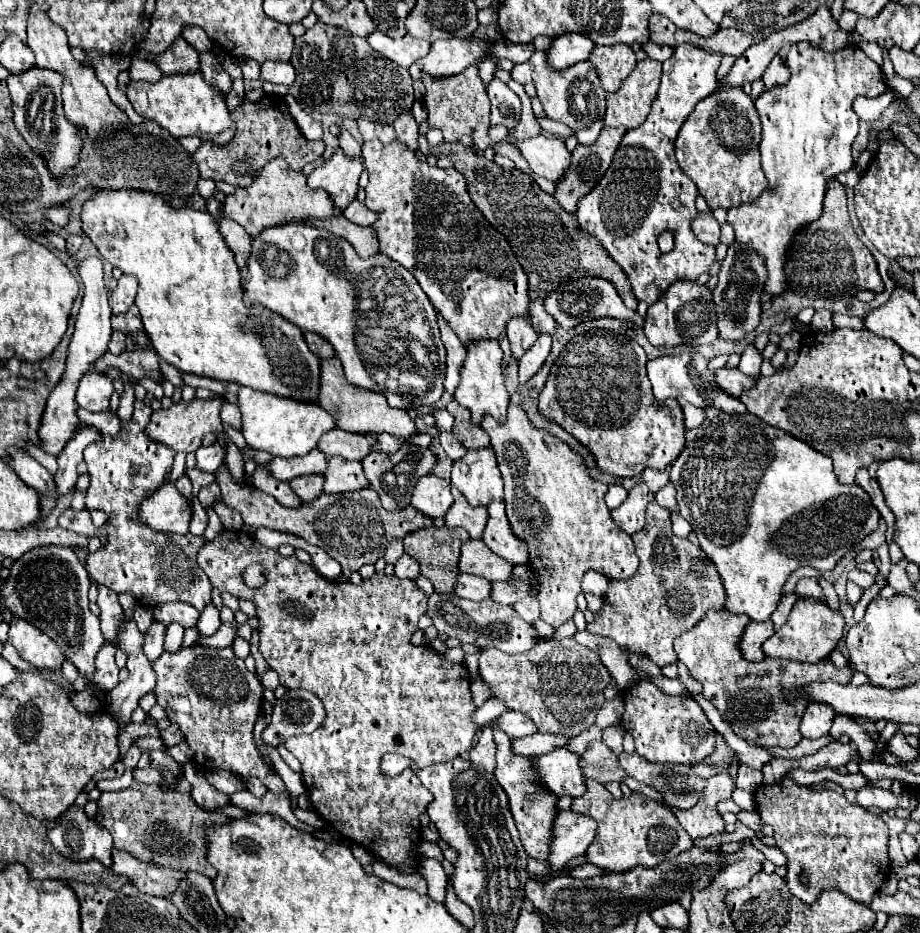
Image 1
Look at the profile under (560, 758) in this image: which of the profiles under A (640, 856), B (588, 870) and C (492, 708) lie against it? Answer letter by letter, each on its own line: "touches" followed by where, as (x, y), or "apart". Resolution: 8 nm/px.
A: touches (584, 792)
B: apart
C: apart

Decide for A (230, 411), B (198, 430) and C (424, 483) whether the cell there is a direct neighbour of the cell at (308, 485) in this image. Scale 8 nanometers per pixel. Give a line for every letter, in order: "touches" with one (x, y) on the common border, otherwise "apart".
A: apart
B: apart
C: apart

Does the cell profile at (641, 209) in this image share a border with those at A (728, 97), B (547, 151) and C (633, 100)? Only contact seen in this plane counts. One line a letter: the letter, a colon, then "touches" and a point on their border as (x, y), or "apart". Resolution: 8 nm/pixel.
A: touches (676, 138)
B: apart
C: touches (652, 100)

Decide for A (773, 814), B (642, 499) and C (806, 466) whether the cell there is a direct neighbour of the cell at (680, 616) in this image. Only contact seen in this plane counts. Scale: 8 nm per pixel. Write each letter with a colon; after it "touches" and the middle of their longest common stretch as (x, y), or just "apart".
A: apart
B: touches (644, 519)
C: touches (716, 571)

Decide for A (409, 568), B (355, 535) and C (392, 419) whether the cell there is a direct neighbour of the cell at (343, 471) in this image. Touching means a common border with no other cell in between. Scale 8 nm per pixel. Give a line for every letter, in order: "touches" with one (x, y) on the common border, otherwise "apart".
A: apart
B: touches (345, 491)
C: apart

